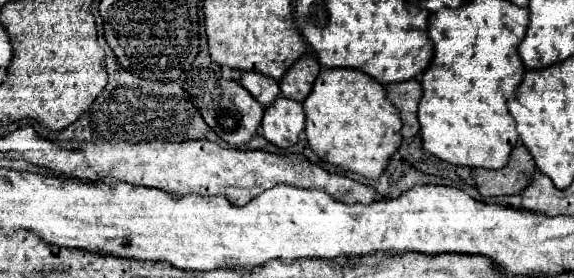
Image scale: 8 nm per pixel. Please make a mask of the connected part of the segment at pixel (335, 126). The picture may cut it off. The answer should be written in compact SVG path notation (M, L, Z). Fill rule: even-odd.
M323 68L303 108L307 114L305 134L309 146L321 160L341 166L347 172L375 180L385 172L391 156L401 146L399 110L387 100L385 86L359 70Z

